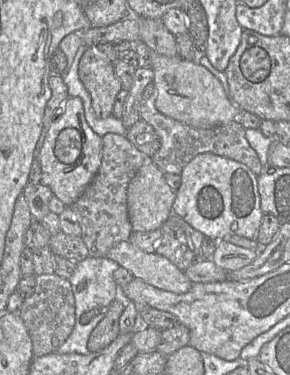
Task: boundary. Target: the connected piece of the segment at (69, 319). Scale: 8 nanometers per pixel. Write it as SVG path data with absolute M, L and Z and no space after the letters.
M55 273L37 275L34 292L24 298L19 314L32 341L33 356L56 352L70 336L75 325L75 298L71 283Z

